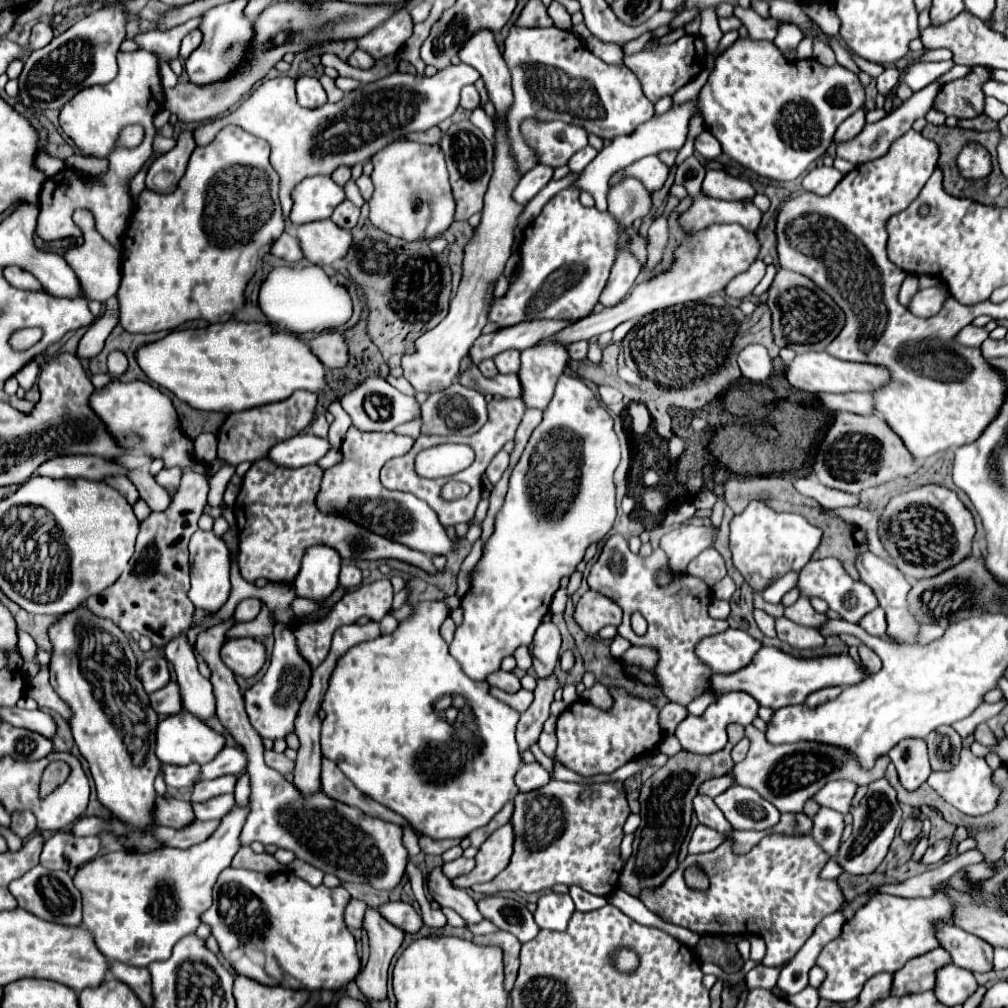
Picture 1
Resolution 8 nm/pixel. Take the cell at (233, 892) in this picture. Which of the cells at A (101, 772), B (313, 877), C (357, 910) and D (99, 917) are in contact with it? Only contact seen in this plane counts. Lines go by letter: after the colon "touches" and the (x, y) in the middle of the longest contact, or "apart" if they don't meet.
A: apart
B: touches (304, 879)
C: touches (343, 915)
D: touches (212, 890)

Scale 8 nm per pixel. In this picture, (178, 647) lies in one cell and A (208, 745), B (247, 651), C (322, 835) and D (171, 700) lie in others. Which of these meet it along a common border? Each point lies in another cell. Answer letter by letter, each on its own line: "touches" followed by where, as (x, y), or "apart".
A: touches (194, 715)
B: apart
C: touches (213, 694)
D: touches (180, 694)

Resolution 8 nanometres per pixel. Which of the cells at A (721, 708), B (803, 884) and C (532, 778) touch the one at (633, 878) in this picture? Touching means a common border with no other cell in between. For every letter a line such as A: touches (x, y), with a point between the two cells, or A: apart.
A: touches (719, 749)
B: touches (660, 885)
C: apart

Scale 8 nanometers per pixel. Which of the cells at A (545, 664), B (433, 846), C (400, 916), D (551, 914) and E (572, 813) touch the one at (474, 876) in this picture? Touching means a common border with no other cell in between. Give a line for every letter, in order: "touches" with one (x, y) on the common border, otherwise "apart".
A: apart
B: apart
C: apart
D: apart
E: touches (508, 862)

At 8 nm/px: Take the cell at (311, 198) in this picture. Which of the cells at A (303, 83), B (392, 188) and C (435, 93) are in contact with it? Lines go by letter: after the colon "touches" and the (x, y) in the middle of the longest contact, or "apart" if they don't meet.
A: apart
B: apart
C: touches (297, 185)

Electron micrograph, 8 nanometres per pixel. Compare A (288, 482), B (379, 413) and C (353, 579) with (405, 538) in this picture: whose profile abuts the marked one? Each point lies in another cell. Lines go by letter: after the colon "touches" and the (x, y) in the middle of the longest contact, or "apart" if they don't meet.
A: touches (339, 515)
B: touches (370, 431)
C: apart

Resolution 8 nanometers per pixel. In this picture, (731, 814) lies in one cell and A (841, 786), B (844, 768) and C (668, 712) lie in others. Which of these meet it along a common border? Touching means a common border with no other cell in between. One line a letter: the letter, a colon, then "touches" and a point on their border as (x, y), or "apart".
A: apart
B: touches (760, 795)
C: apart

